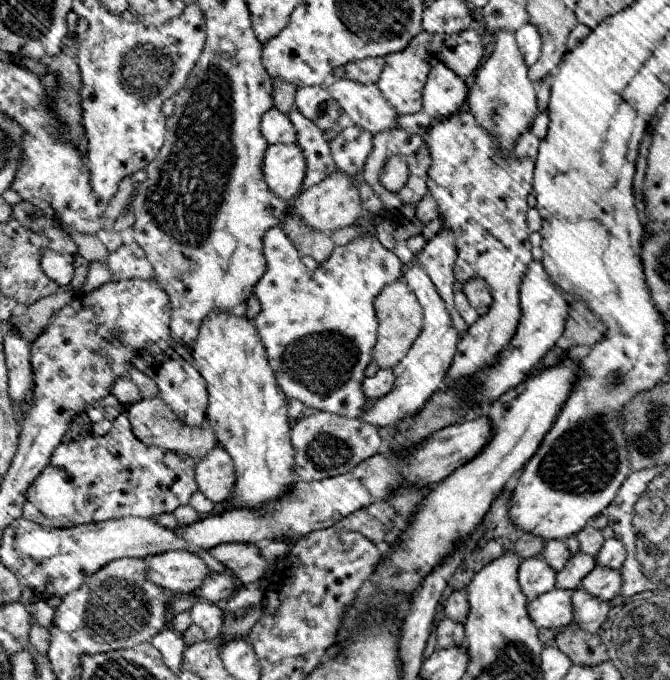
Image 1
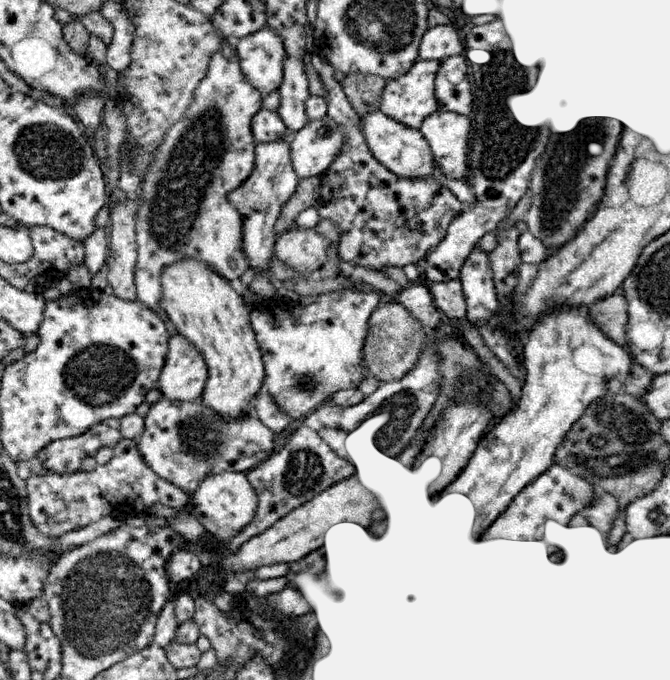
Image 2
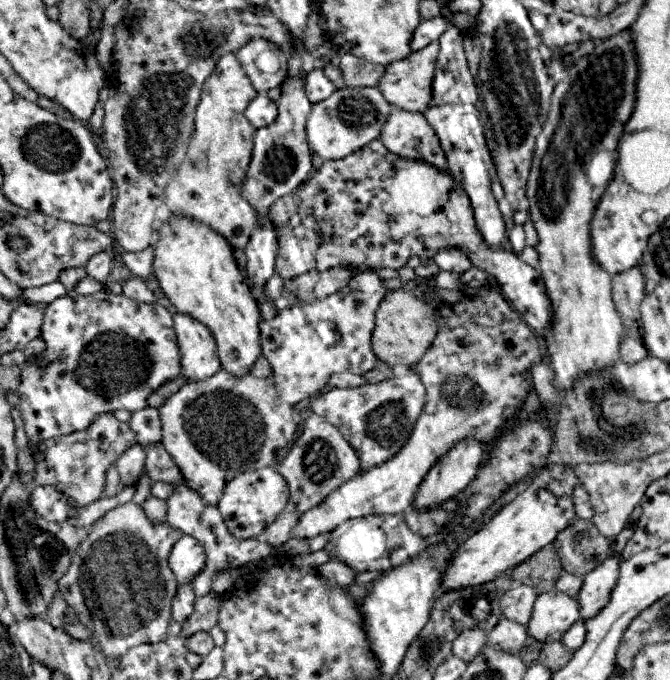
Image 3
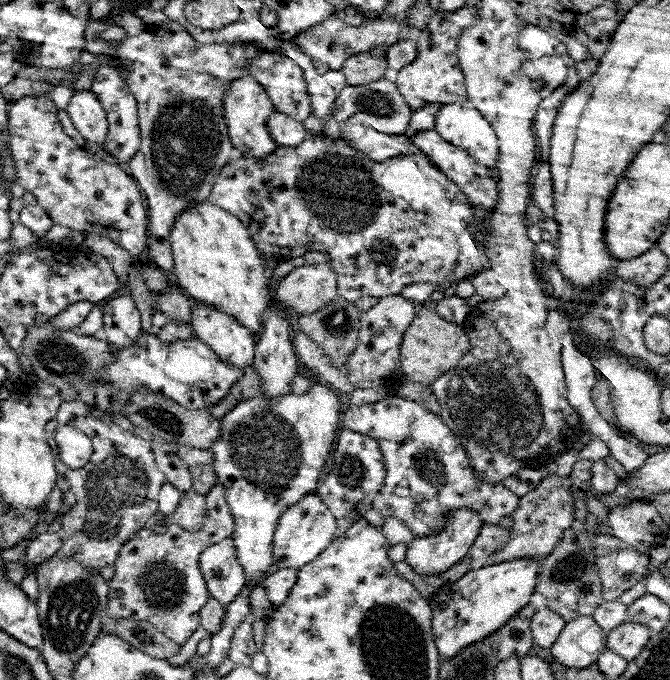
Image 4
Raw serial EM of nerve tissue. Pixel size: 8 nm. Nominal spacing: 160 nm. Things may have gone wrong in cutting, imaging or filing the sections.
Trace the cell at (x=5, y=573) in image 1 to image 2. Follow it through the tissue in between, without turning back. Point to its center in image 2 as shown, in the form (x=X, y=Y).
(x=7, y=628)

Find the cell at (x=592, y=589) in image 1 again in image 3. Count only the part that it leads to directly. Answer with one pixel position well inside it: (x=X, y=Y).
(x=555, y=614)

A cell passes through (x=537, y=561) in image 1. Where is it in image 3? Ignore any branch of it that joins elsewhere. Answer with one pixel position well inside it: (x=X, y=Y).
(x=519, y=605)

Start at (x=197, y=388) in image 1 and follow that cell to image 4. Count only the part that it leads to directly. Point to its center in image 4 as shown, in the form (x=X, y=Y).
(x=228, y=337)

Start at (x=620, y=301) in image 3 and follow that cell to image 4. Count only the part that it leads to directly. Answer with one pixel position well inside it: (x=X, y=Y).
(x=644, y=271)

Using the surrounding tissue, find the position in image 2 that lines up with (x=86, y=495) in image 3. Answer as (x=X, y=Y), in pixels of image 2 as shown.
(x=75, y=503)

